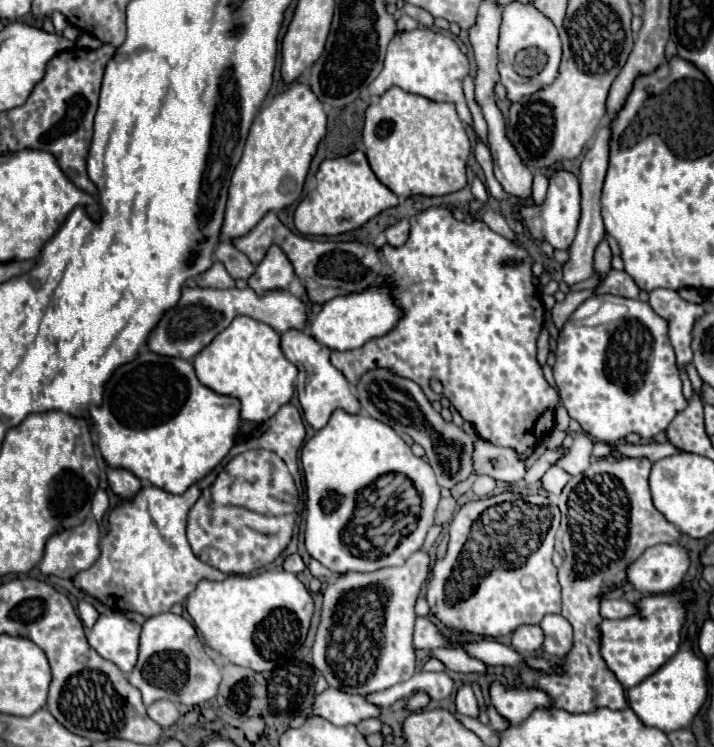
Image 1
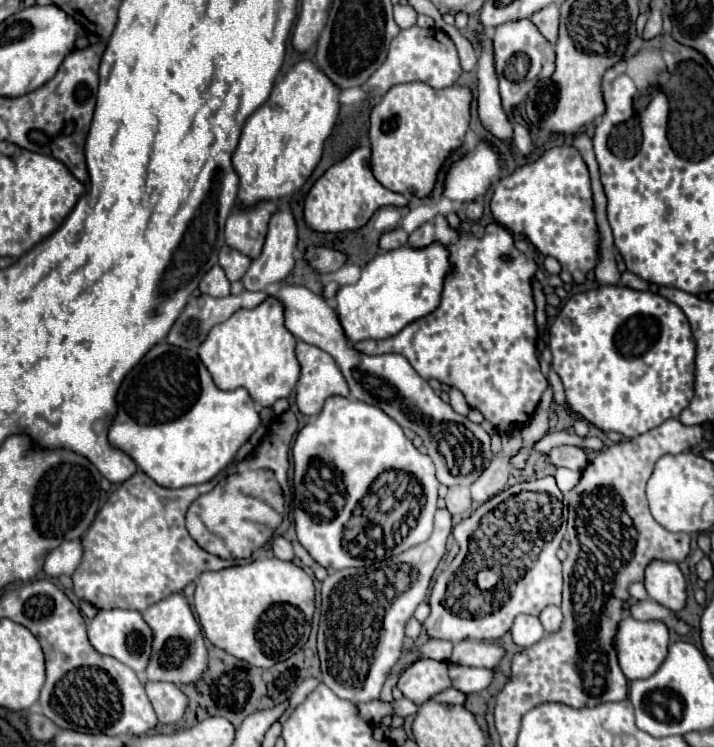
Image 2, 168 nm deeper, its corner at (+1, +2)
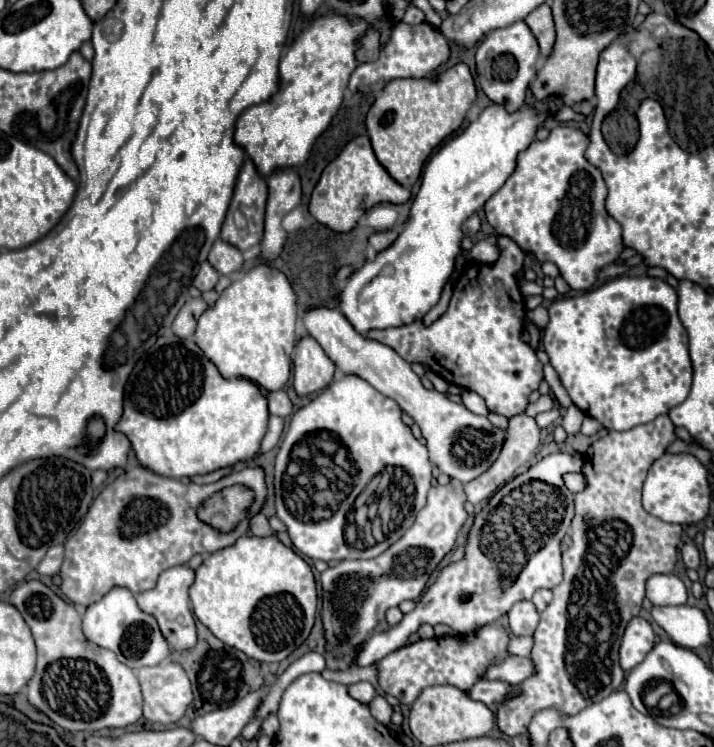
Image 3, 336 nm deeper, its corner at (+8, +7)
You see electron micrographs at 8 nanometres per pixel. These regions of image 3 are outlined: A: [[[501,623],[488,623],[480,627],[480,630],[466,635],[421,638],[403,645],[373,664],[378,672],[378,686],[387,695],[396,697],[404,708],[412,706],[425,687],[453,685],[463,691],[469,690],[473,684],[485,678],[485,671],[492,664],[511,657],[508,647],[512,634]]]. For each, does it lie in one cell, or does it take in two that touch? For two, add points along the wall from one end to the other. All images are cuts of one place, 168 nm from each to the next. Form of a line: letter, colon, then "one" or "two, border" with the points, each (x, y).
A: one

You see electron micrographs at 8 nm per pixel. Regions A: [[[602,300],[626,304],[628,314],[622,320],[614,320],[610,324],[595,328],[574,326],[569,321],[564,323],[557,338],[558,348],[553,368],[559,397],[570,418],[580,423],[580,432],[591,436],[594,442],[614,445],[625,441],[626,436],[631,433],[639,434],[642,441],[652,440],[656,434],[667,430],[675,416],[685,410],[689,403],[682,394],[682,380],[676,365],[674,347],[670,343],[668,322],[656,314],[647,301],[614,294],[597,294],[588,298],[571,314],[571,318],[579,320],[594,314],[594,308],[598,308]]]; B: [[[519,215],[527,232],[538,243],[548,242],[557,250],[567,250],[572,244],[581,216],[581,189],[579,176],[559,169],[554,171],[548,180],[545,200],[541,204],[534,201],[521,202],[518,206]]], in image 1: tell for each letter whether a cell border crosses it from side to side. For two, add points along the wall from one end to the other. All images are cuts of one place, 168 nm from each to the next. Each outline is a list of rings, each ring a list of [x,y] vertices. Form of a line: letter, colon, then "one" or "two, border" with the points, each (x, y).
A: one
B: one

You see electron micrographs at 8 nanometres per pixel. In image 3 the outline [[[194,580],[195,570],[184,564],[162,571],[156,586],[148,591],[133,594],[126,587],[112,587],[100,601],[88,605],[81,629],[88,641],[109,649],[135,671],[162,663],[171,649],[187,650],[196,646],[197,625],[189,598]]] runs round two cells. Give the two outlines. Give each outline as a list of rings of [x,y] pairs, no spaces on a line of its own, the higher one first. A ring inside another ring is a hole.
[[[188,564],[175,565],[160,573],[153,589],[135,594],[138,607],[156,618],[161,635],[167,639],[172,650],[187,650],[196,646],[197,625],[189,598],[189,590],[194,580],[195,570],[188,567]]]
[[[112,587],[100,601],[88,605],[81,629],[88,641],[109,649],[118,660],[133,670],[162,663],[170,655],[171,647],[164,635],[161,635],[156,618],[140,610],[135,594],[126,587]]]

